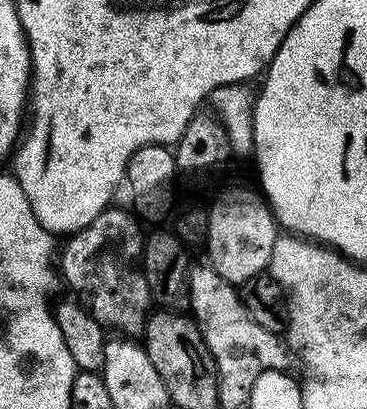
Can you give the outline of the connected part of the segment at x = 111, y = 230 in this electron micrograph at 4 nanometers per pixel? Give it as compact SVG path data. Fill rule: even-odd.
M110 206L104 208L93 222L72 233L65 245L59 248L59 276L69 283L69 288L80 303L86 305L105 330L110 330L126 338L137 338L145 331L145 322L151 315L151 297L147 278L141 269L141 250L143 247L142 225L132 211Z

